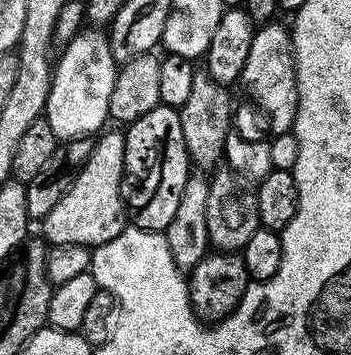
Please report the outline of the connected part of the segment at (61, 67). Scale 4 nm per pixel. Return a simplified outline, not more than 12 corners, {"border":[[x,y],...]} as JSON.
{"border":[[100,29],[63,47],[43,118],[59,140],[96,135],[119,64]]}

